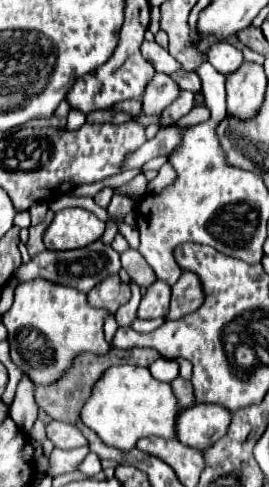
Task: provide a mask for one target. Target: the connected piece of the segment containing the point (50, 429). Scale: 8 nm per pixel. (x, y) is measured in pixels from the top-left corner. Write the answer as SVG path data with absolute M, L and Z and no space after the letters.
M53 420L47 426L47 438L53 442L55 448L61 448L61 450L71 450L71 448L87 446L85 436L73 424L67 424L67 422Z

